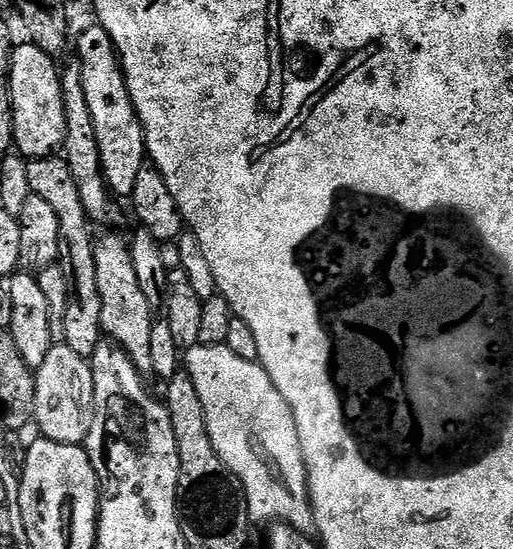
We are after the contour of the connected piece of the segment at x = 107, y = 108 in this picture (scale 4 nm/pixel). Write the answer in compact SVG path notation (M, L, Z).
M91 23L79 37L77 34L76 49L77 45L76 59L82 66L84 95L87 96L88 107L92 110L92 123L96 127L96 139L100 143L100 163L106 185L115 198L129 199L140 171L148 164L148 154L146 136L132 103L132 95L128 91L118 48L112 43L112 35L108 35L108 31L104 31L104 27L97 23Z

